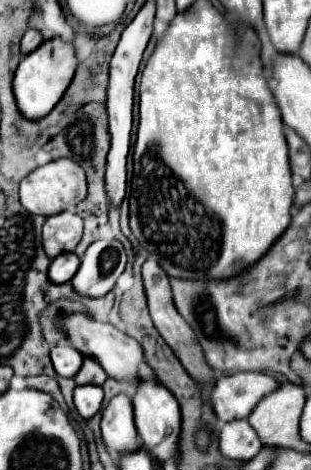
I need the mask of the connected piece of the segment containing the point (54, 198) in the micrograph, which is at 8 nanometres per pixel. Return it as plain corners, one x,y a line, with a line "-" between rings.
58,159
34,169
20,181
20,203
26,211
48,217
68,209
70,205
78,205
86,197
86,189
86,173
82,173
80,165
70,159

